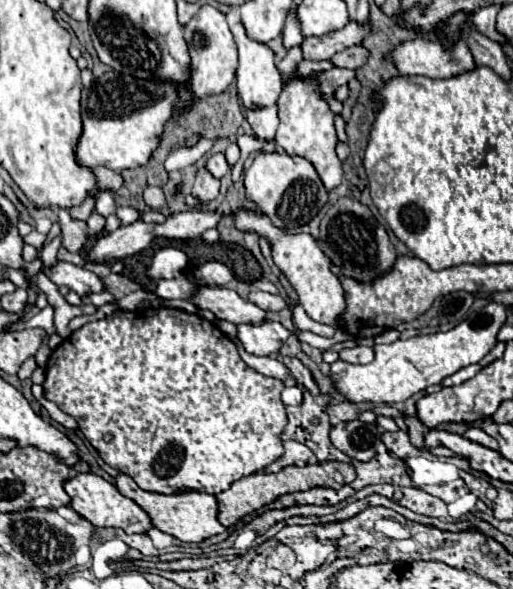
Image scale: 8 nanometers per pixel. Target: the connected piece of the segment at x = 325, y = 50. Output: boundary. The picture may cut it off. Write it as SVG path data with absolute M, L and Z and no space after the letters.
M353 22L341 30L325 34L325 36L305 38L301 42L301 52L303 52L305 60L329 60L333 54L337 54L357 42L363 42L367 38L367 34L369 34L369 26L357 26Z

